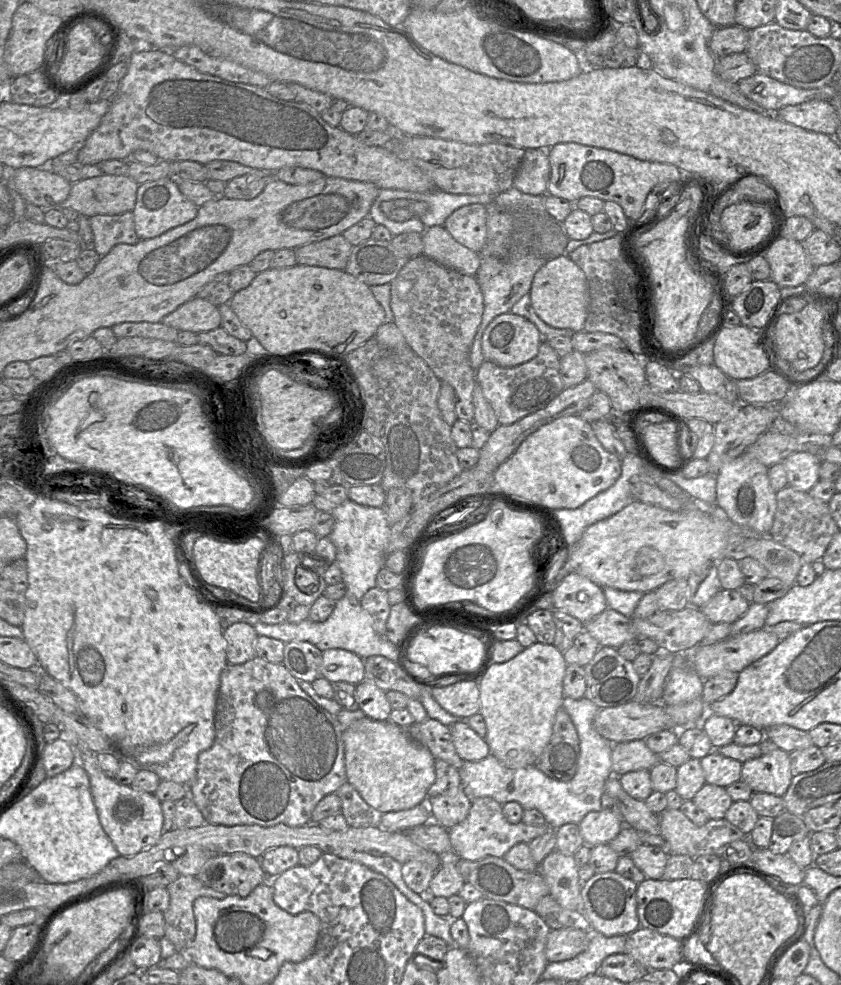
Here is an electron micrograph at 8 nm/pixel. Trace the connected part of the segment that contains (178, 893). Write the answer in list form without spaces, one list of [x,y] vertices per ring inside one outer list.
[[[180,875],[167,886],[170,904],[163,912],[165,920],[164,937],[175,947],[176,952],[185,952],[196,935],[194,901],[202,896],[222,900],[227,897],[203,884],[196,876]]]

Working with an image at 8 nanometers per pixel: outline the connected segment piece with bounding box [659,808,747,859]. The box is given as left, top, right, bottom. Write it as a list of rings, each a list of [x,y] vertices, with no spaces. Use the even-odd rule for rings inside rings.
[[[666,808],[659,815],[659,820],[660,835],[666,842],[668,854],[686,855],[693,859],[710,854],[716,854],[719,856],[719,849],[724,845],[736,840],[747,838],[747,835],[725,818],[709,819],[709,821],[703,826],[697,826],[679,809]]]

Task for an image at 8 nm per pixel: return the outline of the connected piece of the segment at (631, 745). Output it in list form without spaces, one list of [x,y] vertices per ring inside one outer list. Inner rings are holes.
[[[645,740],[614,744],[612,774],[619,777],[632,771],[650,770],[659,761],[659,756],[647,747]]]

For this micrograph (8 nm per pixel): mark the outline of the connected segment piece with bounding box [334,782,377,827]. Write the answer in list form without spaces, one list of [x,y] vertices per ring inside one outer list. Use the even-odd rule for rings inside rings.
[[[349,782],[342,784],[334,793],[341,799],[341,813],[349,827],[363,827],[375,823],[377,814]]]

